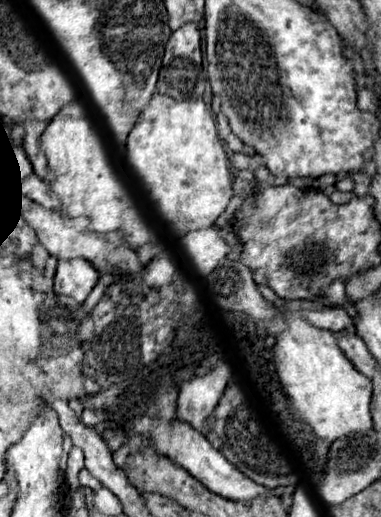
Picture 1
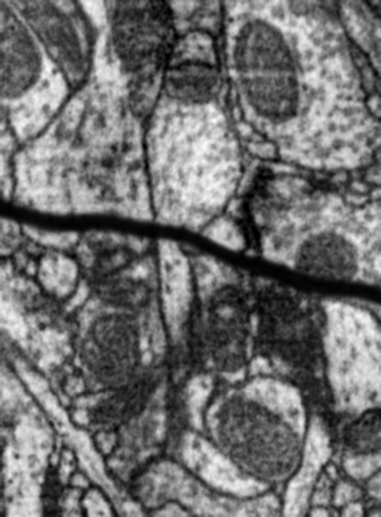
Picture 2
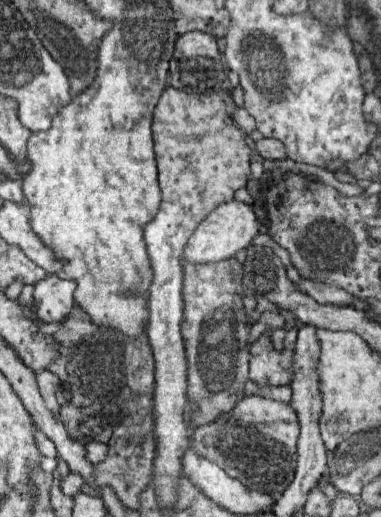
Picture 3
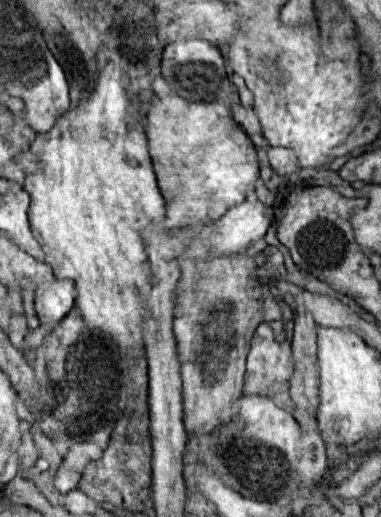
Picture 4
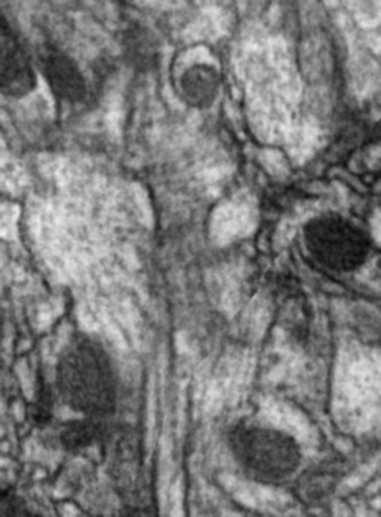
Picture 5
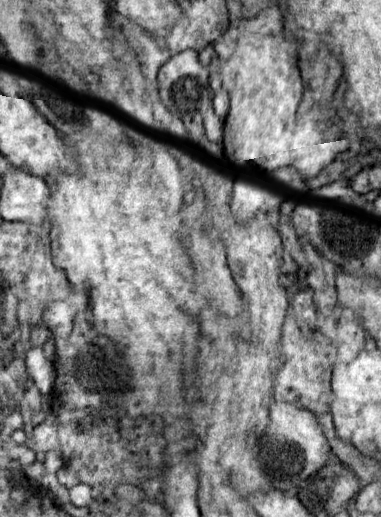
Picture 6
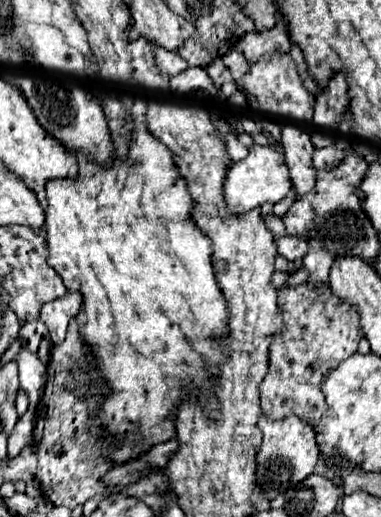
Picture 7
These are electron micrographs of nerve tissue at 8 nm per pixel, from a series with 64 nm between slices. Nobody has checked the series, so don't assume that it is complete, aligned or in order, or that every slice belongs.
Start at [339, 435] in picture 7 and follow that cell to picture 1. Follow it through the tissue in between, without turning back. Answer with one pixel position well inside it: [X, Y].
[336, 398]

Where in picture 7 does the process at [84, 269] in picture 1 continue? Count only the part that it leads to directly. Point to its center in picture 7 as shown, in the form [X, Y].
[56, 315]

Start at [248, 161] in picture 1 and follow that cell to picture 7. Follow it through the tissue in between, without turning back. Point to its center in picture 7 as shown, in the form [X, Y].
[299, 148]

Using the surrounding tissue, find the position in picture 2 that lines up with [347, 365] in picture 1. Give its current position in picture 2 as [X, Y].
[379, 329]

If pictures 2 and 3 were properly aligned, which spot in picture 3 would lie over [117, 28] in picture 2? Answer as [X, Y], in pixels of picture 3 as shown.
[123, 25]

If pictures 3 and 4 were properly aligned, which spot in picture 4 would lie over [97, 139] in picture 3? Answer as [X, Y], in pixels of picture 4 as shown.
[94, 141]

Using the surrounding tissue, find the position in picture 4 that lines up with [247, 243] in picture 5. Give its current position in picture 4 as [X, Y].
[258, 238]

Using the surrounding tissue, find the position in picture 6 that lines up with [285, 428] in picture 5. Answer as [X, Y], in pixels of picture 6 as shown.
[292, 431]

